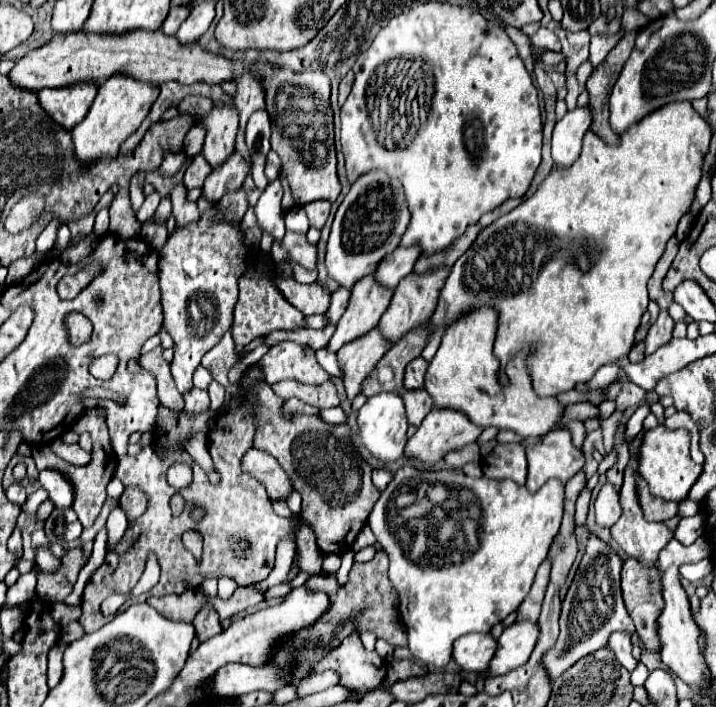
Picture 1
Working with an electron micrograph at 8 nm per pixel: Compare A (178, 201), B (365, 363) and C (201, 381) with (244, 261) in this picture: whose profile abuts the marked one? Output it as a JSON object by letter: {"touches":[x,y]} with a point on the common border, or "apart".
{"A":{"touches":[190,223]},"B":"apart","C":{"touches":[193,372]}}

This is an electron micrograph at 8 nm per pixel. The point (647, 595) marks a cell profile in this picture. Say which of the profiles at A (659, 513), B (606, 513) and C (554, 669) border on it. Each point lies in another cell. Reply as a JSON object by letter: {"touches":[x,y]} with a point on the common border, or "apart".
{"A":"apart","B":"apart","C":{"touches":[623,600]}}

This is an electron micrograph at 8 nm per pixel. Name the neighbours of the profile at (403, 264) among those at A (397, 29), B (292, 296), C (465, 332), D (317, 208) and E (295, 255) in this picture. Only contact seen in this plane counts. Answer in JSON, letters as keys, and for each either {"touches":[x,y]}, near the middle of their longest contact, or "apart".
{"A":{"touches":[411,246]},"B":"apart","C":"apart","D":"apart","E":"apart"}

